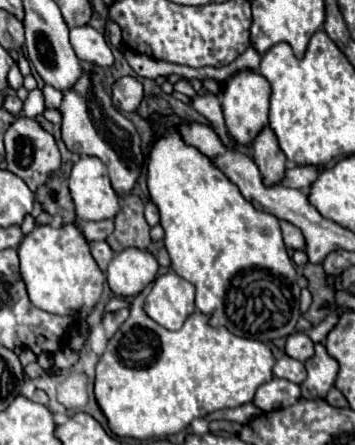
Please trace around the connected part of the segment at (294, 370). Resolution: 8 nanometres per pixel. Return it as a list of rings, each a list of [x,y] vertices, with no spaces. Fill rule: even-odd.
[[[287,354],[275,362],[273,374],[275,374],[277,378],[285,378],[285,380],[291,380],[291,382],[295,382],[295,384],[301,384],[301,382],[305,380],[305,376],[307,376],[303,362],[293,360],[293,358],[287,356]]]

